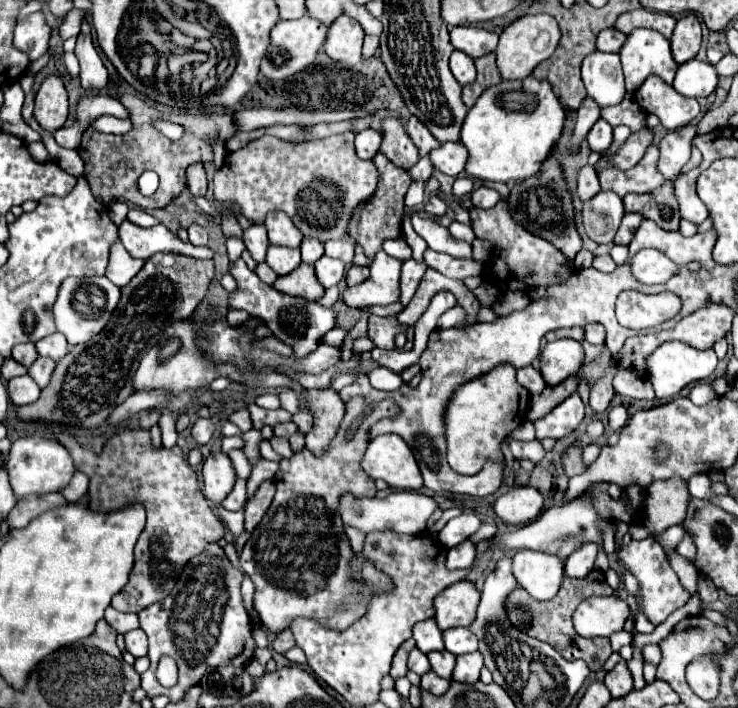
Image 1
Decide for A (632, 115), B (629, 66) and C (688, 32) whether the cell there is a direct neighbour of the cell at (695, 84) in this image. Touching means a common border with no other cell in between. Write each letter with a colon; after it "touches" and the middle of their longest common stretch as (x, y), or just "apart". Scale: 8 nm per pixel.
A: apart
B: touches (675, 73)
C: touches (686, 60)

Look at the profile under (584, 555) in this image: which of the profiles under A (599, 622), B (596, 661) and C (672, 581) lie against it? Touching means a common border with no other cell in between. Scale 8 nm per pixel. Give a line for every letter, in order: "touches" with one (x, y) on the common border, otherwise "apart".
A: apart
B: touches (579, 577)
C: apart

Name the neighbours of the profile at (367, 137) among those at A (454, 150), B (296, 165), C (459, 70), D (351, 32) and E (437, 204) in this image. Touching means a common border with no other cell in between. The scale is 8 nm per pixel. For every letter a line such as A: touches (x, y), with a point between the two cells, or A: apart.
A: apart
B: touches (357, 153)
C: apart
D: apart
E: apart

